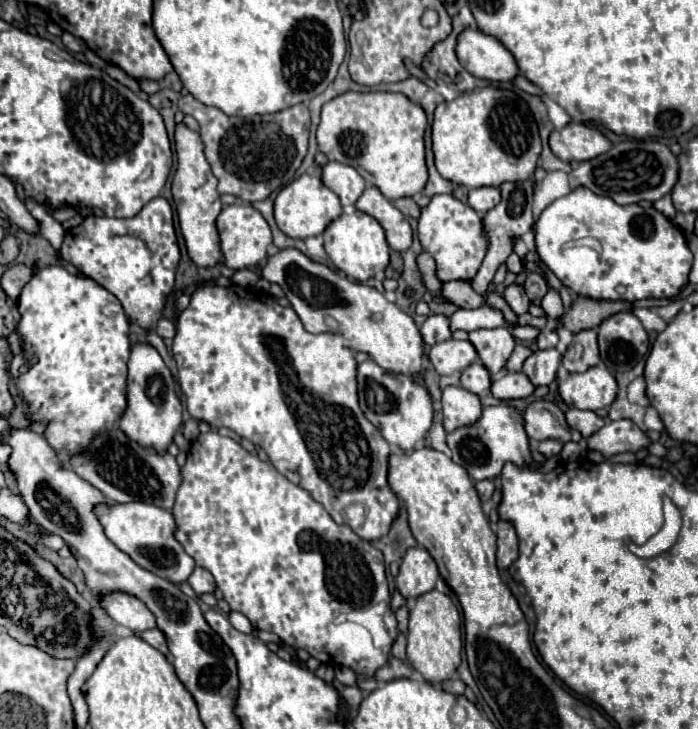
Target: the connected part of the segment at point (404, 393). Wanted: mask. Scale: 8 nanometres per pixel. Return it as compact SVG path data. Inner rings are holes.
M372 359L358 365L358 397L360 409L376 425L382 437L398 447L400 453L412 453L426 437L428 429L432 427L434 405L428 389L402 373L386 373L378 363Z

